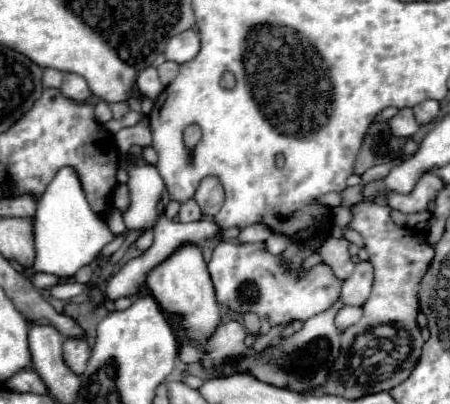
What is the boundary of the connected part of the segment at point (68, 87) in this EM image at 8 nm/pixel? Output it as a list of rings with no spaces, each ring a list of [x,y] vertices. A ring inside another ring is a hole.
[[[66,74],[64,76],[64,84],[62,84],[62,94],[74,102],[86,102],[90,98],[90,88],[84,82],[84,78],[80,78],[78,74]]]

